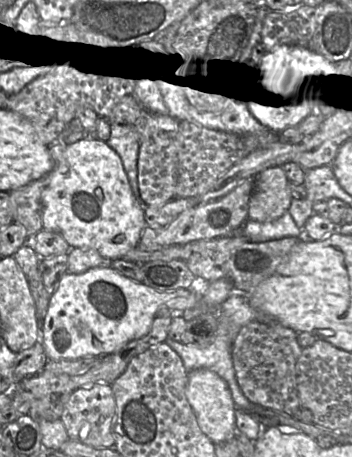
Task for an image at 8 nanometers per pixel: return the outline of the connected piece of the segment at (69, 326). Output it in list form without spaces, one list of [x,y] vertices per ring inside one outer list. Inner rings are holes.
[[[108,263],[82,274],[67,272],[50,297],[42,325],[43,347],[48,360],[101,357],[146,335],[161,305],[173,311],[184,311],[194,308],[199,301],[188,288],[159,293],[116,272]]]

